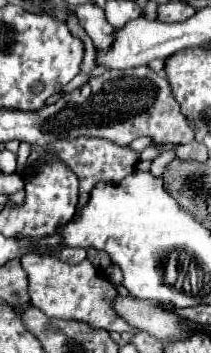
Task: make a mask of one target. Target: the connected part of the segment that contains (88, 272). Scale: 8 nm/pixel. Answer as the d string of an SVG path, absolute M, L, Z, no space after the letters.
M25 254L19 260L29 278L31 306L39 308L43 314L51 318L77 318L103 330L113 328L115 332L137 332L121 316L115 314L109 300L117 294L117 290L113 288L105 272L97 270L89 260L83 260L75 266L61 262L57 256Z

